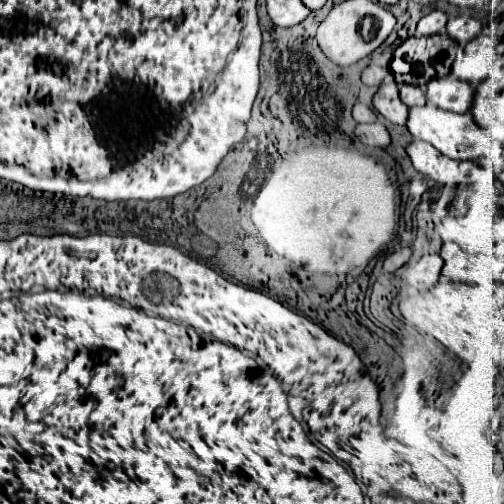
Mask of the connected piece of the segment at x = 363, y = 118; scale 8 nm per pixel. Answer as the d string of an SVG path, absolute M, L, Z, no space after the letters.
M356 103L356 105L354 105L352 115L354 115L354 119L356 119L358 123L372 123L372 121L378 121L376 113L374 113L370 107L362 105L362 103Z

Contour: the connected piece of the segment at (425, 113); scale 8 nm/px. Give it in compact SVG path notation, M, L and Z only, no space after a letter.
M436 105L412 107L406 127L416 139L428 141L442 155L446 155L450 159L472 159L472 161L476 161L484 155L486 133L484 133L484 129L480 129L480 125L476 125L476 121L472 121L472 113L462 113L462 115L448 113L448 111L436 109Z

